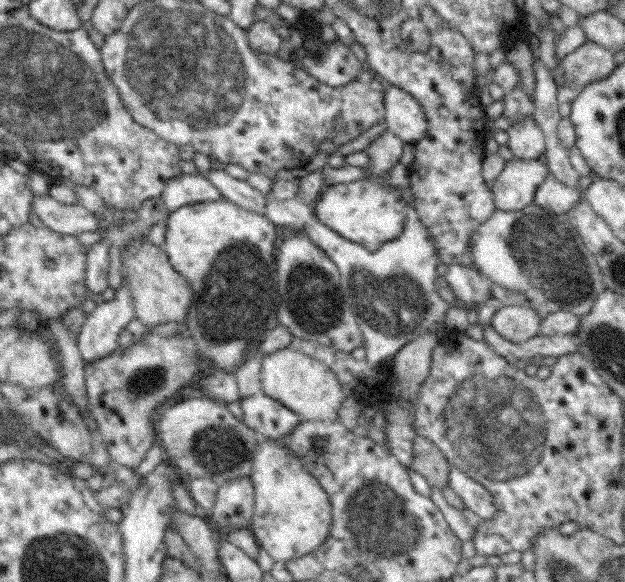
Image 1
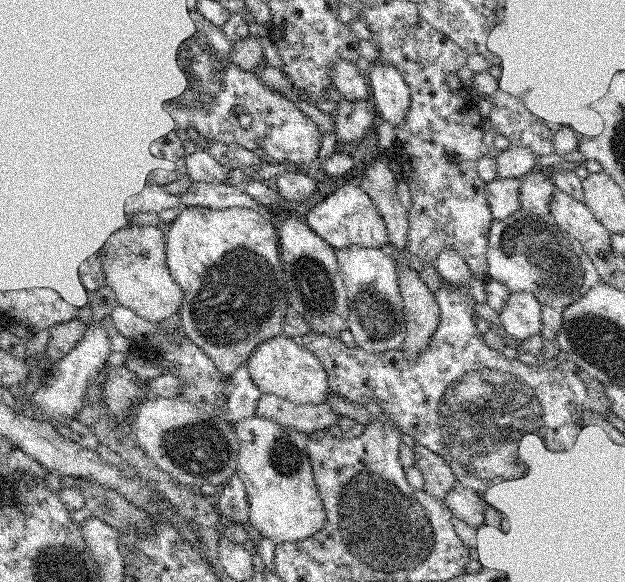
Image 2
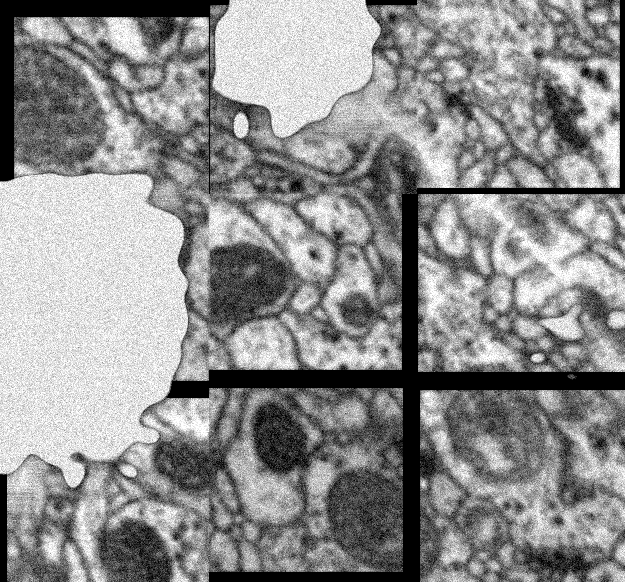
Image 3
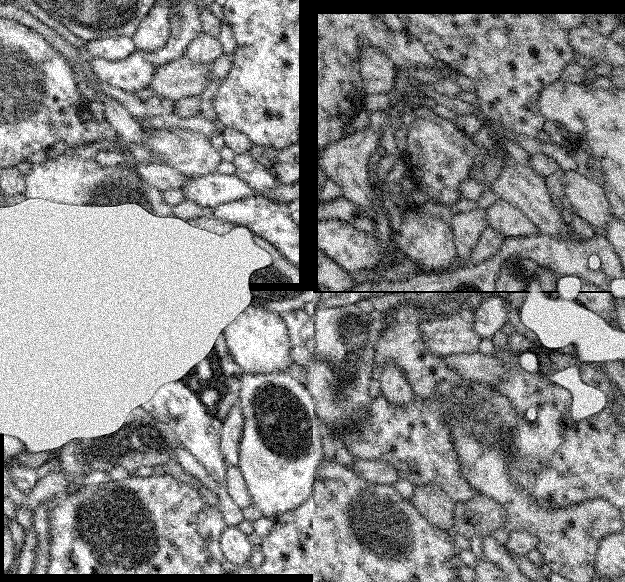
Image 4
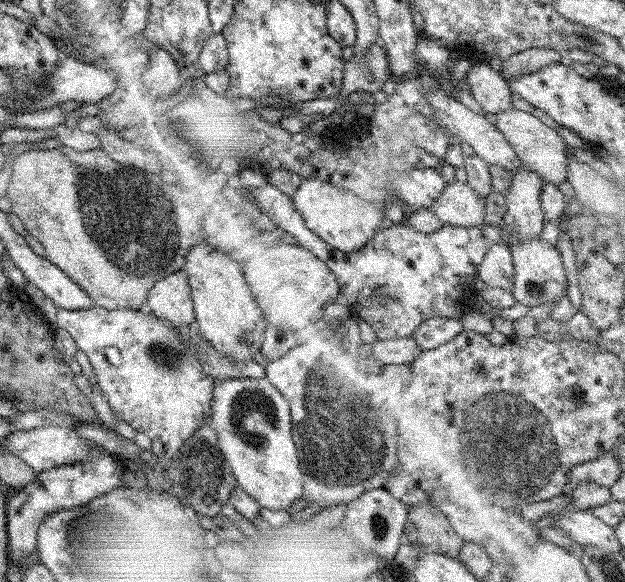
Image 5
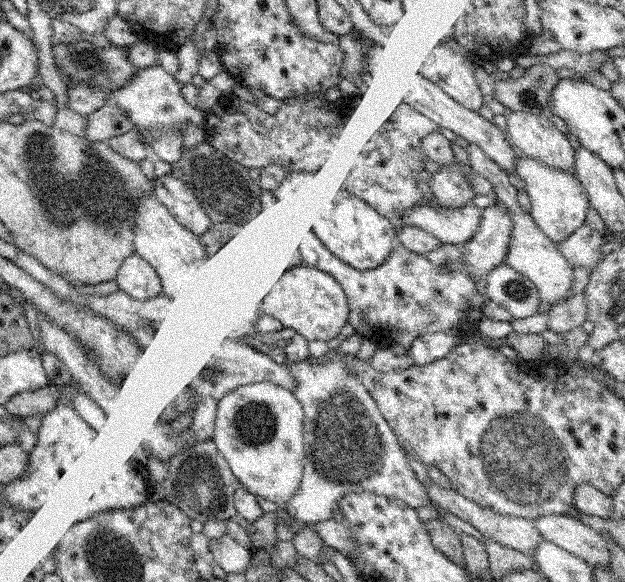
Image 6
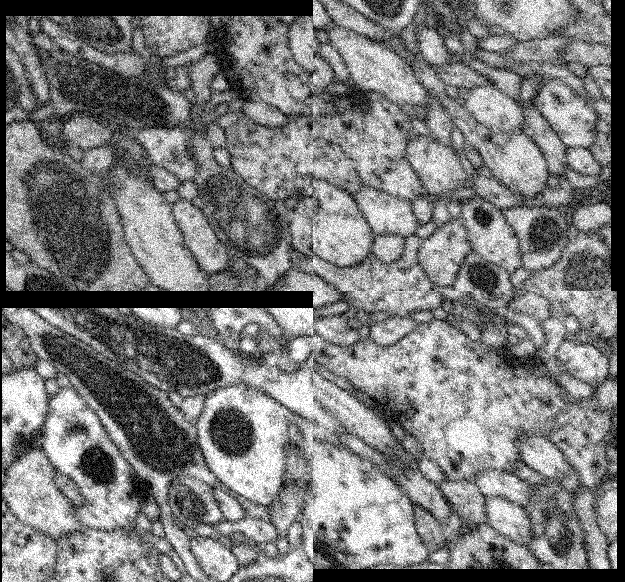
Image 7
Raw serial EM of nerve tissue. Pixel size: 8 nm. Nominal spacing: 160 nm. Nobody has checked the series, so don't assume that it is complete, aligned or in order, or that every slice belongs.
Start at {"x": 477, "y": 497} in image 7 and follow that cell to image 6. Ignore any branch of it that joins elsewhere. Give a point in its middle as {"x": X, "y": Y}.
{"x": 502, "y": 560}

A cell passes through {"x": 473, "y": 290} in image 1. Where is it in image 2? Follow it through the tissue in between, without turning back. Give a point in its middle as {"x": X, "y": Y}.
{"x": 450, "y": 265}

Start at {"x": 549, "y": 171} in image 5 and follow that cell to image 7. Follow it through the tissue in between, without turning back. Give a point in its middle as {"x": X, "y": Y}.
{"x": 492, "y": 107}

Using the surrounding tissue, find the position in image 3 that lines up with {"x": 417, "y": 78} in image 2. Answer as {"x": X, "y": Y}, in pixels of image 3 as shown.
{"x": 412, "y": 77}

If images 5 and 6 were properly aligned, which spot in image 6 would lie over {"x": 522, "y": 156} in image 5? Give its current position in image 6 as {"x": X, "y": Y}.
{"x": 552, "y": 180}

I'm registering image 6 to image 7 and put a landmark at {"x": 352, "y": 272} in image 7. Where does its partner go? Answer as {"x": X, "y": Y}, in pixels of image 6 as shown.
{"x": 375, "y": 280}

